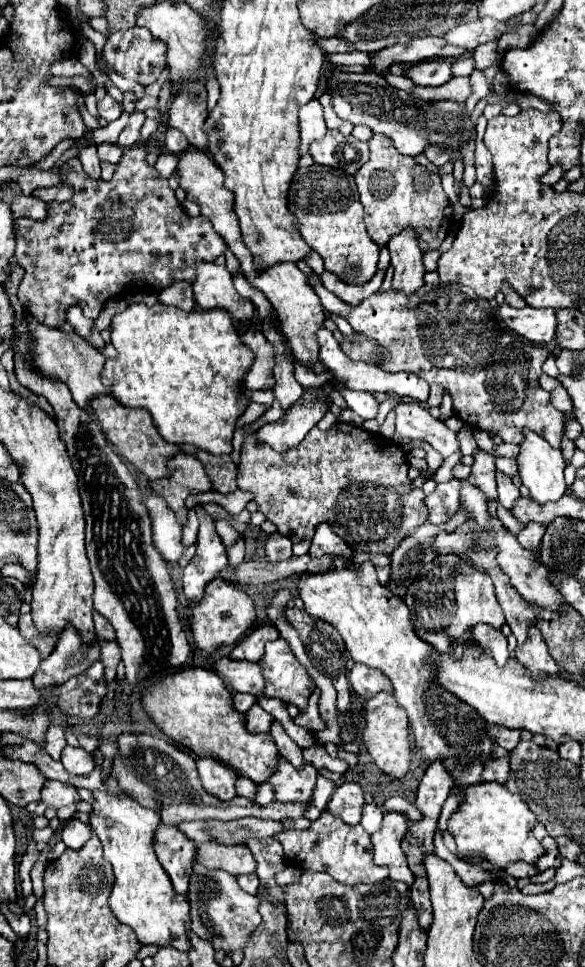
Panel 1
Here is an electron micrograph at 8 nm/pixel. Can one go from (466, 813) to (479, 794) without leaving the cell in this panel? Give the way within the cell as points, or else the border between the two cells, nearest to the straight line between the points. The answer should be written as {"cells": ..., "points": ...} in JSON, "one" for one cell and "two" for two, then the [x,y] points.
{"cells":"one","points":[[467,813]]}

